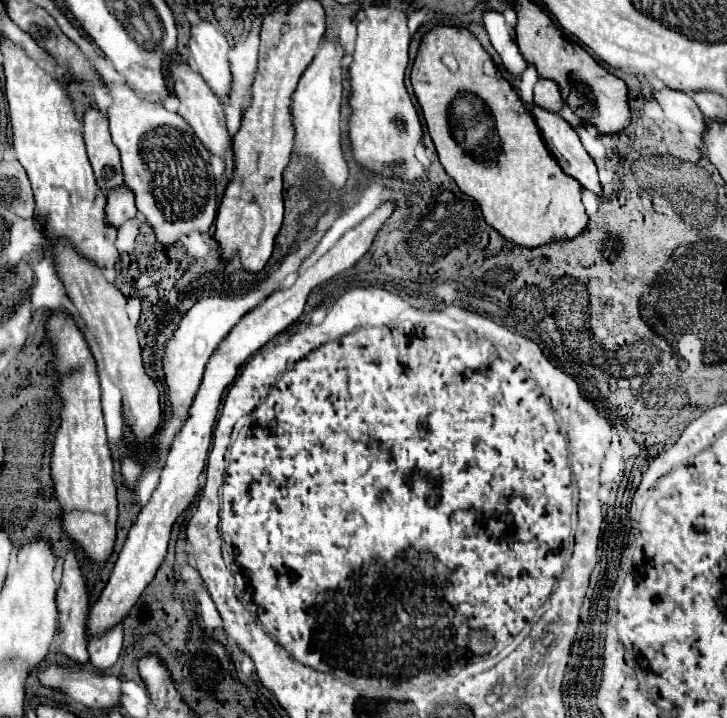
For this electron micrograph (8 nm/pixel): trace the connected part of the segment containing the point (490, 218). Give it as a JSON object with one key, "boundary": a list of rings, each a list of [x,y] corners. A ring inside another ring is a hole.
{"boundary":[[[434,27],[426,33],[412,67],[412,87],[442,167],[456,181],[462,193],[478,201],[486,223],[504,239],[534,249],[554,241],[570,241],[586,231],[590,219],[582,203],[582,187],[594,195],[602,195],[598,169],[592,157],[586,153],[574,127],[558,113],[538,107],[532,107],[530,113],[526,109],[518,93],[502,77],[490,55],[470,31],[456,27]],[[446,55],[456,59],[456,71],[450,71],[444,63]],[[464,90],[477,97],[486,97],[486,105],[494,117],[499,138],[499,150],[495,155],[476,159],[466,153],[452,135],[449,111],[452,101],[464,94]]]}

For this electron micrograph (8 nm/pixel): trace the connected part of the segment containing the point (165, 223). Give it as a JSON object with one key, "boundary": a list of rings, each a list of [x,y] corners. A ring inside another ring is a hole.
{"boundary":[[[108,81],[108,93],[114,99],[108,109],[110,133],[114,145],[120,149],[122,155],[124,183],[136,193],[136,207],[140,213],[146,215],[148,223],[154,229],[156,239],[162,245],[172,247],[182,235],[190,235],[194,231],[208,233],[210,225],[216,219],[218,201],[216,201],[216,183],[212,175],[210,153],[206,151],[206,147],[198,141],[190,125],[178,113],[170,113],[160,103],[140,97],[126,83]]]}

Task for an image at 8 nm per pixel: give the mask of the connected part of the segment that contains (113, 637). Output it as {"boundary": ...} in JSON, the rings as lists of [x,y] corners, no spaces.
{"boundary":[[[122,625],[110,629],[110,633],[104,633],[102,637],[94,637],[88,643],[88,655],[90,663],[96,671],[106,671],[110,669],[122,649]]]}

